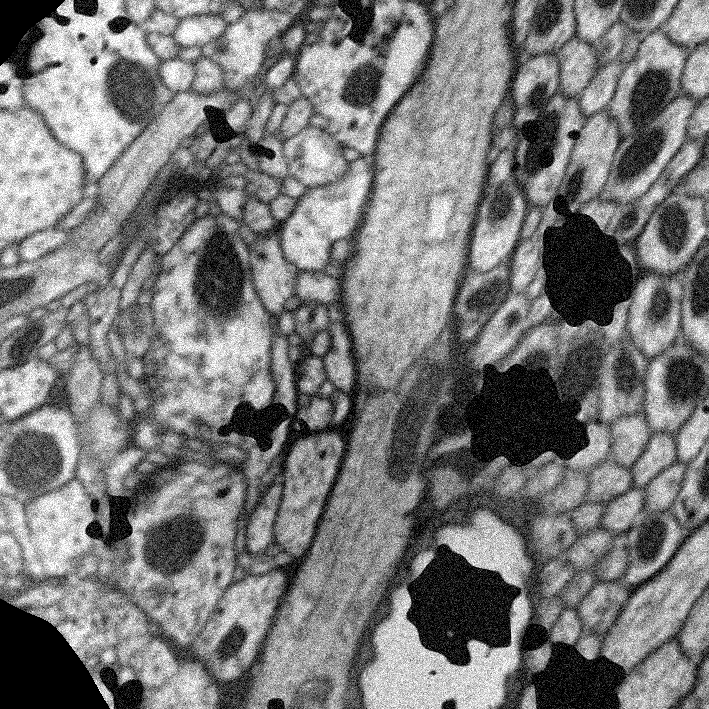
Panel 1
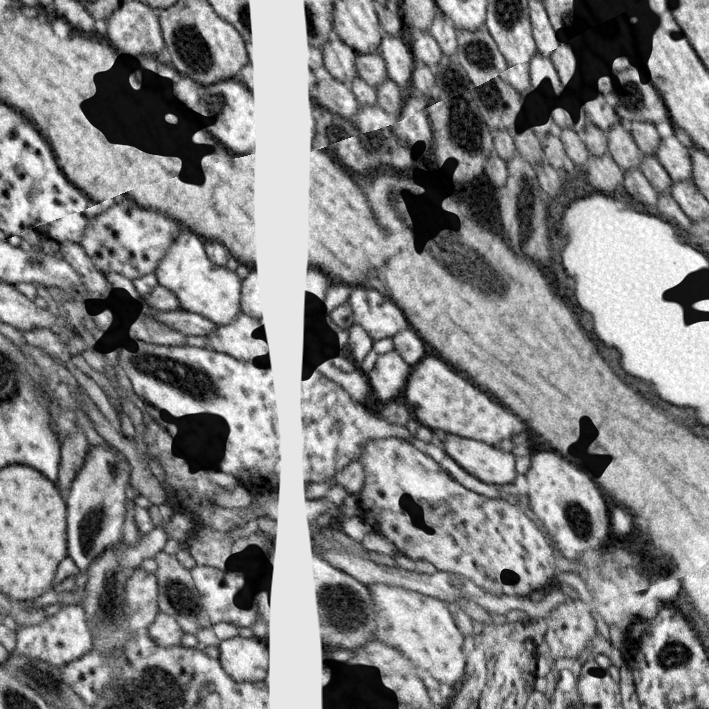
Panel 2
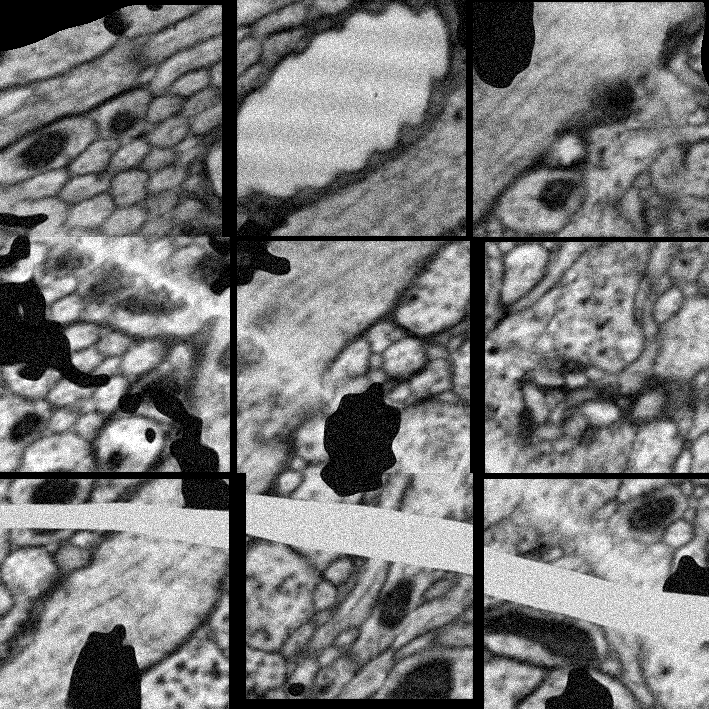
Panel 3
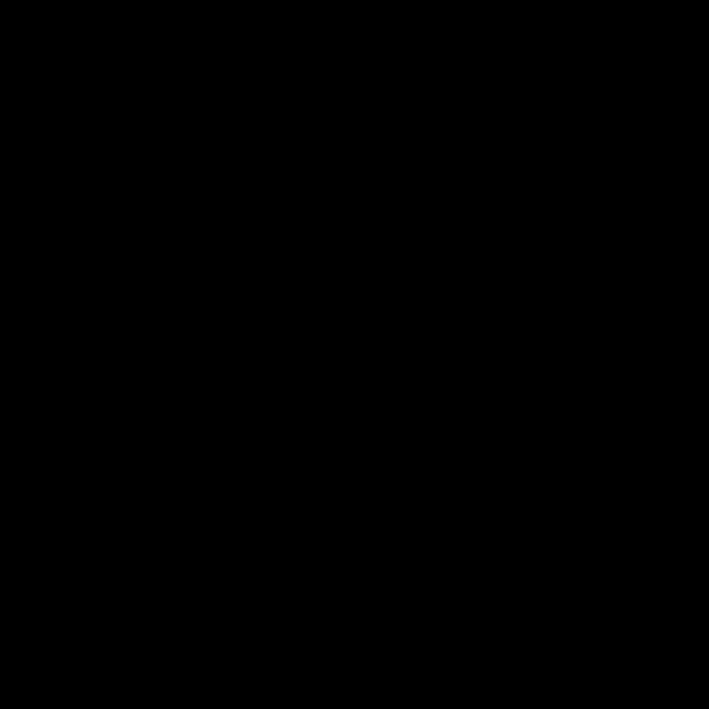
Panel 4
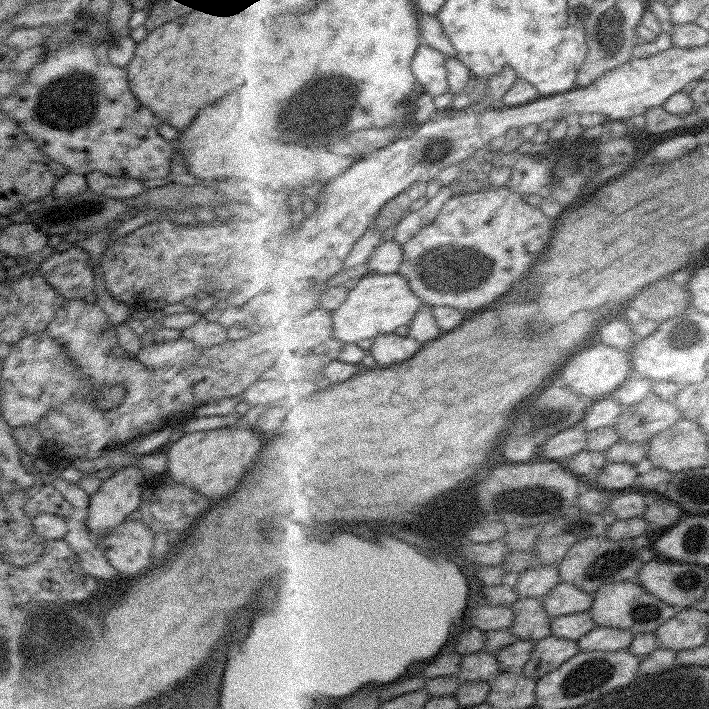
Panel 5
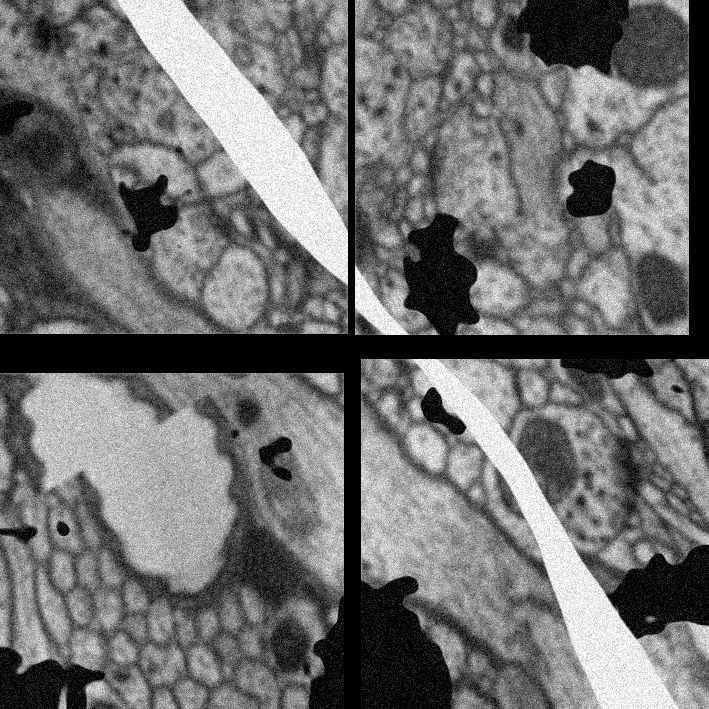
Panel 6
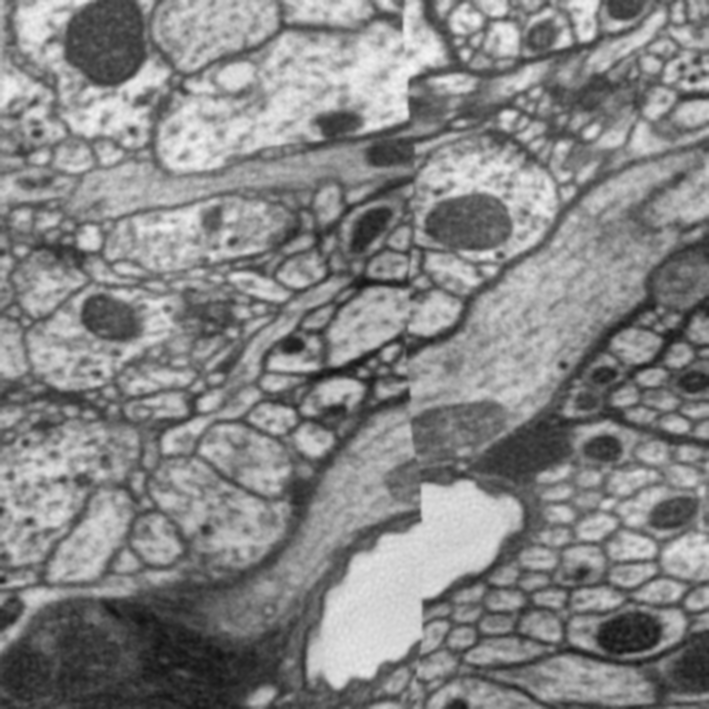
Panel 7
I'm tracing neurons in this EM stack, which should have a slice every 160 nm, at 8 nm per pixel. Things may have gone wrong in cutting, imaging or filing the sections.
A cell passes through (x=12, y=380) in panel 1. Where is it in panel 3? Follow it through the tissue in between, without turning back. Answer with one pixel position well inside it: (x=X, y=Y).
(x=650, y=463)

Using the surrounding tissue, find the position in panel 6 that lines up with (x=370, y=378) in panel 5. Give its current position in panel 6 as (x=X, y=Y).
(x=393, y=430)

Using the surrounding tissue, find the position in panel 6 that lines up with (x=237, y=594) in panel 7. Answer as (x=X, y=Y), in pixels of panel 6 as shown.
(x=120, y=273)

